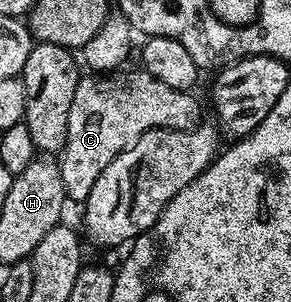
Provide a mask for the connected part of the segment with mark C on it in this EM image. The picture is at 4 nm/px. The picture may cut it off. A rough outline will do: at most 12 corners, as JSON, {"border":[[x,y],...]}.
{"border":[[145,68],[78,78],[60,152],[86,202],[149,129],[193,129],[193,92]]}

